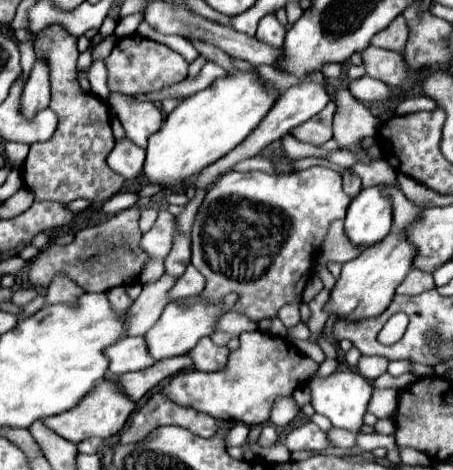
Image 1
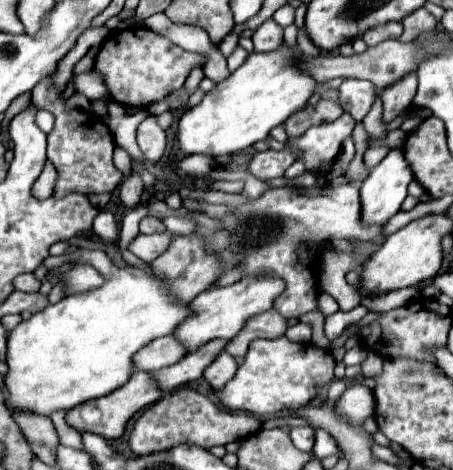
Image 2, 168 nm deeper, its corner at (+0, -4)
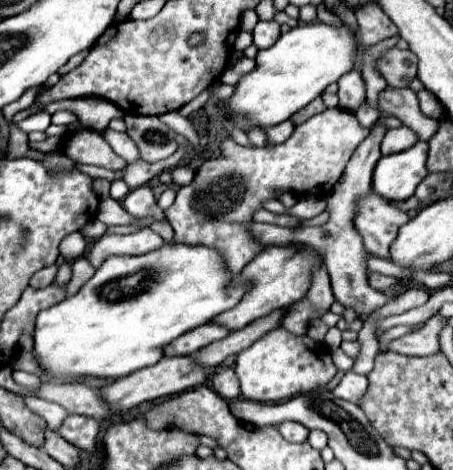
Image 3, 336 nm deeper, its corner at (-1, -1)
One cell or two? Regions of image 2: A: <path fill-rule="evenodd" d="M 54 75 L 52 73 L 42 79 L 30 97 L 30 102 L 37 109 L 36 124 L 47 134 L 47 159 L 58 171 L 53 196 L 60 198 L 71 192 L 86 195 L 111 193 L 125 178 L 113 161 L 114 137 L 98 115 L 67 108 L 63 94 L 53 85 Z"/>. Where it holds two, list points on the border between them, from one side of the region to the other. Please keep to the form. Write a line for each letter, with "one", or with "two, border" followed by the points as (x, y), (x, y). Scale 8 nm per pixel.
A: two, border (37, 109), (45, 109), (54, 117), (53, 128), (47, 135)

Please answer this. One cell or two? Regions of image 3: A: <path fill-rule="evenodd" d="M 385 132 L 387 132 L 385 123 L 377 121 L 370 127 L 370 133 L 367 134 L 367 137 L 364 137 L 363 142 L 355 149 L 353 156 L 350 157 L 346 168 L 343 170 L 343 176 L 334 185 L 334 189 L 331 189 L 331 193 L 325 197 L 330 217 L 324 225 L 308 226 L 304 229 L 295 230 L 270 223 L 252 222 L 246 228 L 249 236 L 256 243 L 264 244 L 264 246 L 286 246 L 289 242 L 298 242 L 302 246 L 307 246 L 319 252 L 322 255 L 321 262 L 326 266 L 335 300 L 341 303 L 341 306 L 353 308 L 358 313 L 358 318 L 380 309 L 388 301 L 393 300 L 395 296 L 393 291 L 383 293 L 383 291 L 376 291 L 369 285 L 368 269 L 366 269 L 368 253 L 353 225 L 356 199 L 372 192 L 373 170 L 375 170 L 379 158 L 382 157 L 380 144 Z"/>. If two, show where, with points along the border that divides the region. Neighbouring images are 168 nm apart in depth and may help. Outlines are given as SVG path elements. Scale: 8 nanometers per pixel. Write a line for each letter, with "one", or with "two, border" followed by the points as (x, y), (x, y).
A: one

